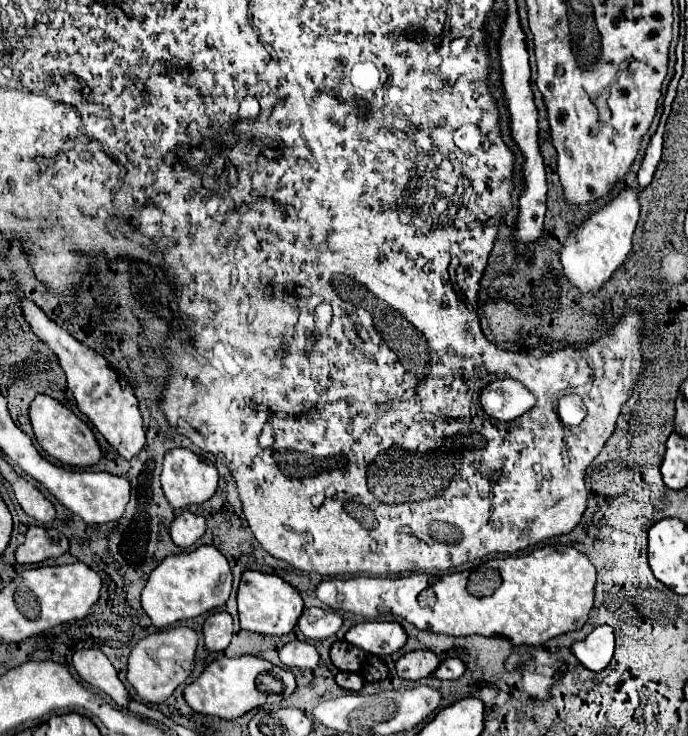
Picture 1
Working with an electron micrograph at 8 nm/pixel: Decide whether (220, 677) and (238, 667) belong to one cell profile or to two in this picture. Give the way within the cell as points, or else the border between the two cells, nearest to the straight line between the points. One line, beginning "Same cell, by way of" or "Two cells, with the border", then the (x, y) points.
Same cell, by way of (229, 673)

